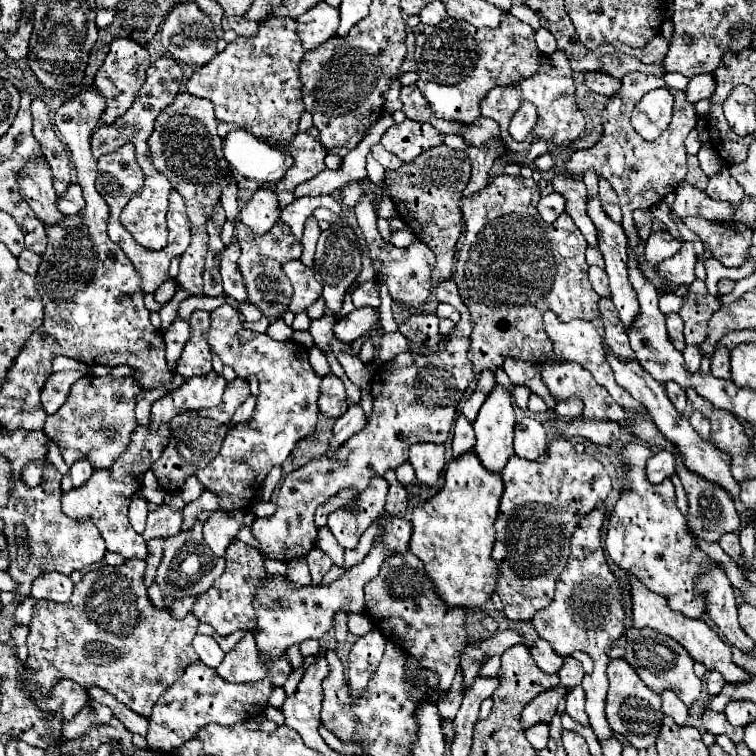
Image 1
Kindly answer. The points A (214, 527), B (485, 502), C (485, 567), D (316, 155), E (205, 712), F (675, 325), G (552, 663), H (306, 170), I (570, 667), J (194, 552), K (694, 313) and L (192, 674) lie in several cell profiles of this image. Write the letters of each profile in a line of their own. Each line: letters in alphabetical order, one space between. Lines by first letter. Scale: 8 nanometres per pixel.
A
B C
D H
E L
F
G
I
J
K

